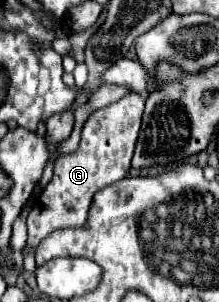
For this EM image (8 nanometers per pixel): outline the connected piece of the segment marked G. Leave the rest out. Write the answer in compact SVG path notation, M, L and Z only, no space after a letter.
M129 93L129 95L121 97L119 101L115 101L115 103L107 105L107 107L101 107L101 109L97 109L97 111L93 111L93 113L89 115L89 119L87 119L87 121L85 121L85 125L83 125L83 131L81 131L81 143L79 143L77 151L73 151L73 153L65 153L65 155L59 155L59 157L55 159L55 167L53 167L53 179L51 179L51 183L49 183L49 185L47 185L47 187L41 191L41 195L39 195L37 203L33 205L33 209L31 209L28 214L26 220L28 231L28 240L26 244L27 249L36 249L39 243L41 243L41 241L55 229L83 227L85 223L87 223L87 211L89 211L89 205L91 205L91 197L93 197L93 195L95 195L99 189L103 189L103 187L107 187L107 185L111 185L111 183L115 183L115 181L119 181L119 179L125 179L125 177L127 177L127 173L129 173L129 169L131 169L131 155L133 155L133 147L135 147L137 133L139 133L139 127L141 127L141 115L143 115L143 97L141 97L141 95L135 95L135 93Z

